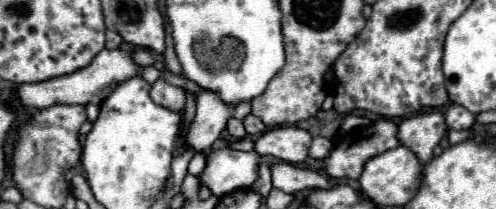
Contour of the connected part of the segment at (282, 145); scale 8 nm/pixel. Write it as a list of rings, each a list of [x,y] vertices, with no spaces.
[[[276,127],[260,135],[254,143],[254,151],[261,156],[271,155],[286,163],[302,163],[308,157],[310,133],[298,127]]]

